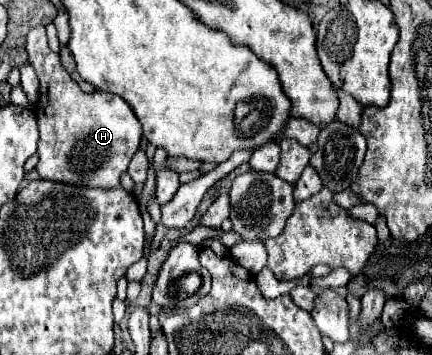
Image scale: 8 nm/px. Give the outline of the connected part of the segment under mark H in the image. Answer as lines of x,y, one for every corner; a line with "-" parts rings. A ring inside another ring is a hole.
43,26
29,30
27,54
41,84
35,108
41,134
37,150
39,164
35,168
39,176
43,180
73,186
119,188
121,176
127,172
127,166
141,142
141,124
129,104
109,92
85,94
63,68
59,54
49,48

